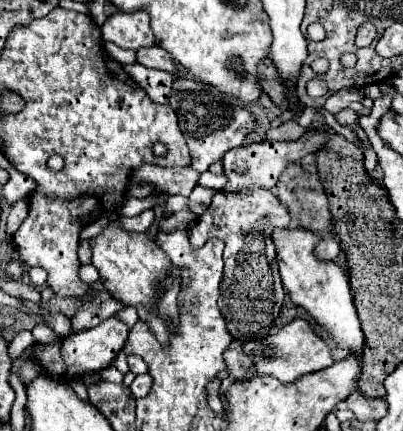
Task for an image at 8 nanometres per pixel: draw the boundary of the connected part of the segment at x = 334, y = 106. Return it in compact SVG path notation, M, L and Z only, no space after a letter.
M340 89L338 93L334 93L332 97L326 99L324 109L330 111L332 115L336 115L336 113L340 113L342 109L346 109L350 103L354 103L354 101L362 101L362 99L364 99L362 89Z

